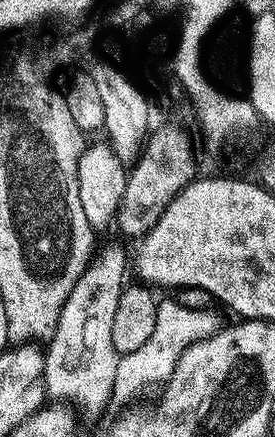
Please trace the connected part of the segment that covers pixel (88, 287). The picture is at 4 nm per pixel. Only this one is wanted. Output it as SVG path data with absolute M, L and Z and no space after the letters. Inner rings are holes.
M106 254L99 260L98 257L93 259L77 280L76 286L72 288L61 308L57 326L45 349L45 386L51 399L70 403L92 414L102 411L106 404L111 403L119 358L117 350L112 345L113 316L116 315L117 303L120 302L120 294L125 284L124 262L112 254Z

